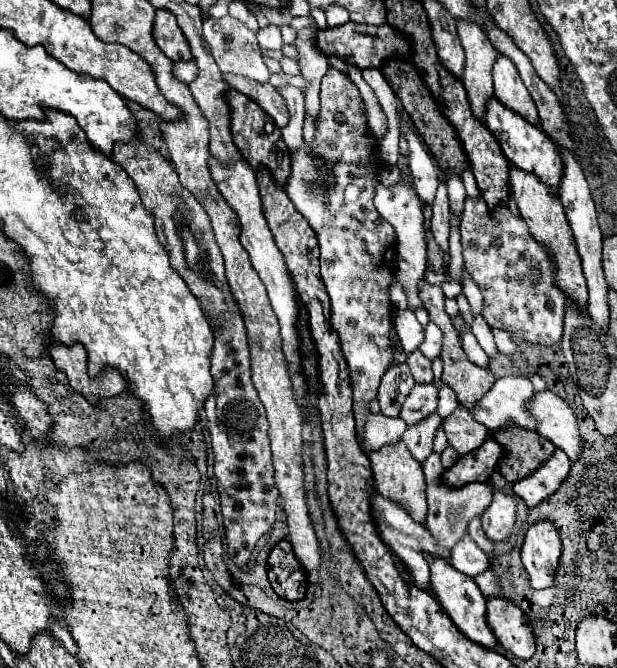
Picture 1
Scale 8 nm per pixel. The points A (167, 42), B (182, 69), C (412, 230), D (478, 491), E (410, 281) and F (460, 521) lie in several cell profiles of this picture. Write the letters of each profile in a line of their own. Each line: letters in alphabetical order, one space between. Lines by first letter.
A
B
C E
D F

